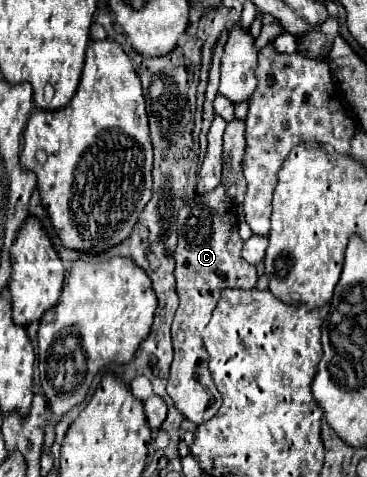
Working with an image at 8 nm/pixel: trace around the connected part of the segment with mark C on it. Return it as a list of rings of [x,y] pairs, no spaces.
[[[219,184],[213,192],[195,196],[189,200],[177,218],[177,234],[179,244],[175,252],[177,268],[177,294],[179,308],[175,312],[175,320],[171,324],[173,338],[173,362],[171,376],[167,382],[167,394],[175,402],[175,408],[191,422],[203,424],[211,420],[219,406],[221,394],[217,392],[213,378],[207,370],[207,352],[201,340],[201,332],[211,320],[211,312],[217,306],[217,300],[225,288],[251,290],[257,284],[255,266],[247,264],[241,256],[241,238],[237,230],[237,208],[233,202],[225,198],[225,188]]]

